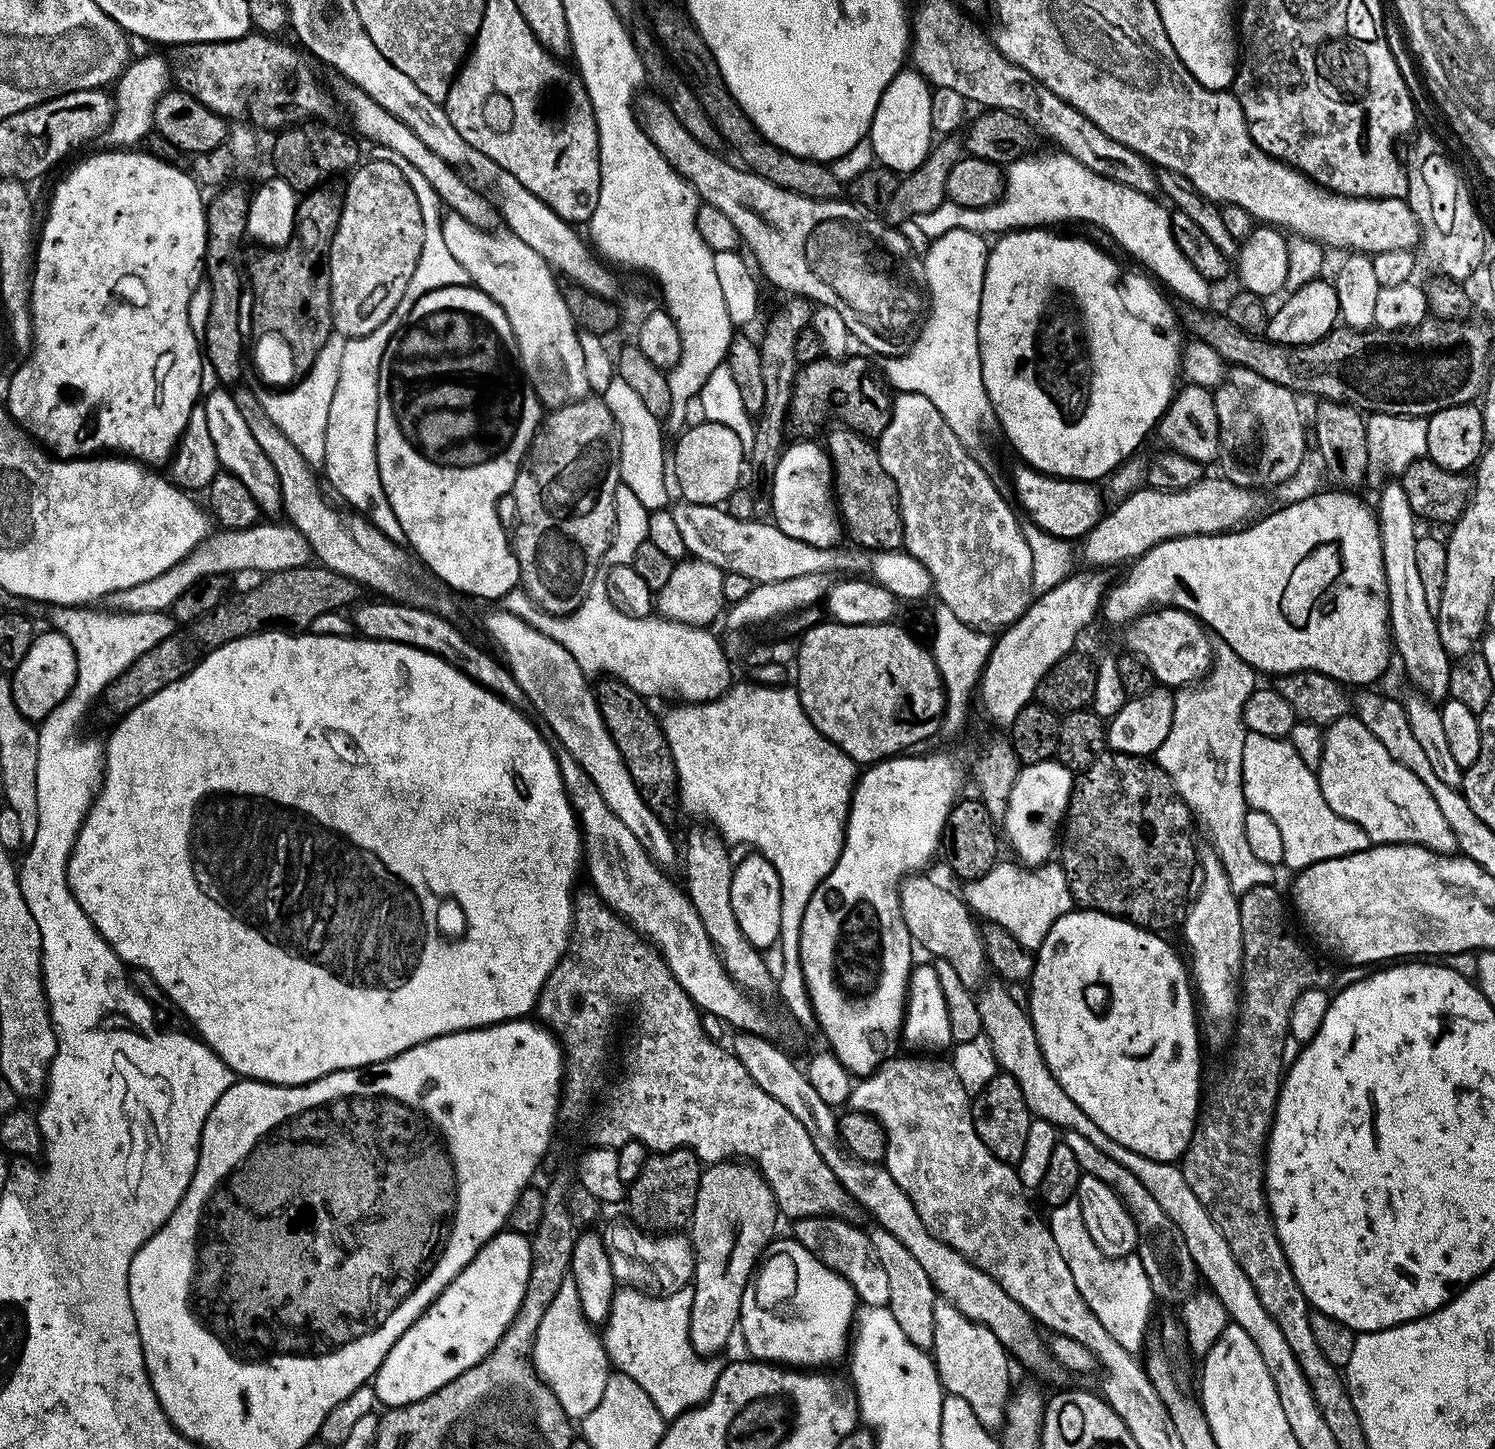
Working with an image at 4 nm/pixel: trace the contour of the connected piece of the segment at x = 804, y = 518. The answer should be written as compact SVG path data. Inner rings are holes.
M814 442L790 444L781 452L775 474L770 481L773 523L794 540L819 548L829 548L835 543L834 529L838 530L840 526L834 499L831 460L827 451Z

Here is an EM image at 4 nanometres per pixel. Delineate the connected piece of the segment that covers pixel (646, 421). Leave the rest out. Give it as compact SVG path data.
M613 375L611 377L611 381L607 384L604 392L601 393L600 398L606 402L607 409L610 410L611 414L614 416L615 424L619 428L619 438L620 438L620 450L619 450L619 472L620 472L620 480L621 483L629 486L630 490L633 491L635 495L638 497L638 502L642 503L642 506L647 509L649 512L665 509L669 503L668 502L668 486L666 484L666 474L668 478L668 472L666 469L666 472L664 470L664 438L662 436L662 428L660 424L662 424L661 419L659 417L656 417L654 414L650 413L650 410L646 409L646 406L642 403L642 398L639 398L638 394L635 393L633 389L629 385L627 385L626 382L622 381L622 378L617 375Z

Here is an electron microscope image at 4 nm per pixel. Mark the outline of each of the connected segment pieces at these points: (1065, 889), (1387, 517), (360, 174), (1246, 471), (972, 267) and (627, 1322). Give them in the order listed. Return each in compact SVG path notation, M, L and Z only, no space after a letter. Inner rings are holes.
M998 862L984 876L965 883L962 899L977 917L985 916L983 919L987 923L998 925L1023 948L1035 950L1046 938L1050 926L1054 926L1062 914L1073 911L1070 886L1059 862L1045 862L1031 870L1021 870L1015 863L1012 864Z
M1392 482L1381 490L1378 519L1384 577L1388 587L1388 620L1395 655L1404 663L1405 674L1420 687L1417 688L1419 695L1433 702L1443 702L1449 699L1448 687L1453 661L1442 646L1435 615L1430 606L1426 606L1422 577L1418 575L1418 557L1414 554L1418 539L1418 520L1400 483Z
M372 160L361 163L347 177L348 189L343 189L340 217L330 246L330 258L326 265L331 296L331 327L343 336L359 337L377 330L395 312L406 294L407 284L418 266L423 244L422 210L415 197L405 169L388 160Z
M1236 366L1227 373L1224 383L1215 389L1214 399L1220 427L1218 465L1224 479L1231 484L1255 490L1267 489L1267 484L1275 486L1286 482L1310 447L1309 437L1308 440L1304 437L1304 420L1300 417L1297 393L1291 392L1286 386L1278 386L1278 382L1270 382L1270 378L1264 378L1254 370Z
M955 228L927 245L928 253L922 256L923 279L930 293L931 312L980 312L980 295L990 251L984 240L979 232Z
M621 1287L612 1298L608 1319L602 1328L604 1350L615 1371L634 1378L634 1382L650 1394L650 1402L654 1402L668 1422L704 1403L720 1377L721 1361L697 1356L688 1341L691 1313L691 1291L650 1296Z

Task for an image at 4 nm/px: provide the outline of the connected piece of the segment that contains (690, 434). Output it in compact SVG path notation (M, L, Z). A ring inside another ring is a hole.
M701 421L700 424L688 429L680 438L680 440L676 444L676 448L674 450L674 472L672 468L672 474L676 476L676 480L678 482L678 486L680 488L680 492L683 496L683 501L685 503L690 504L698 504L698 505L721 505L728 499L730 493L732 493L736 487L741 485L742 480L740 480L740 474L743 470L744 472L744 461L746 458L746 449L742 446L741 442L738 439L738 436L734 434L732 430L727 429L726 426L722 426L721 423L710 423L708 421Z

